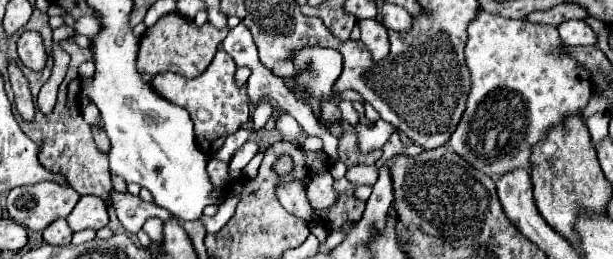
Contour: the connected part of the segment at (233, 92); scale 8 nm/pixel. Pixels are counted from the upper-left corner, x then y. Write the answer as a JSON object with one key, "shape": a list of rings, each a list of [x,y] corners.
{"shape":[[[218,50],[212,64],[198,78],[188,80],[172,72],[162,72],[156,74],[148,84],[152,84],[154,92],[160,92],[160,96],[164,96],[168,102],[178,104],[190,112],[200,148],[204,152],[212,152],[218,146],[218,142],[222,146],[226,136],[236,132],[248,120],[248,96],[244,88],[238,88],[234,84],[234,72],[234,60],[224,50]]]}

